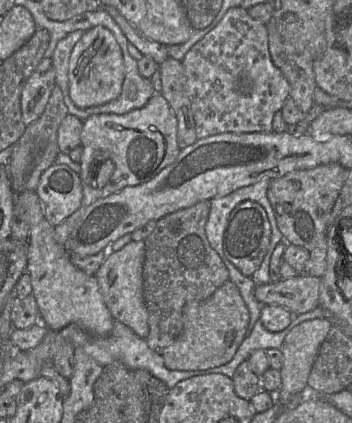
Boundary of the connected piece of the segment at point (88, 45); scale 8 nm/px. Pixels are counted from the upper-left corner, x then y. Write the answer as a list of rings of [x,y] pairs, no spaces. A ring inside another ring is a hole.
[[[103,26],[84,32],[72,49],[68,68],[69,96],[79,108],[107,104],[119,97],[125,78],[123,54],[114,35]]]

